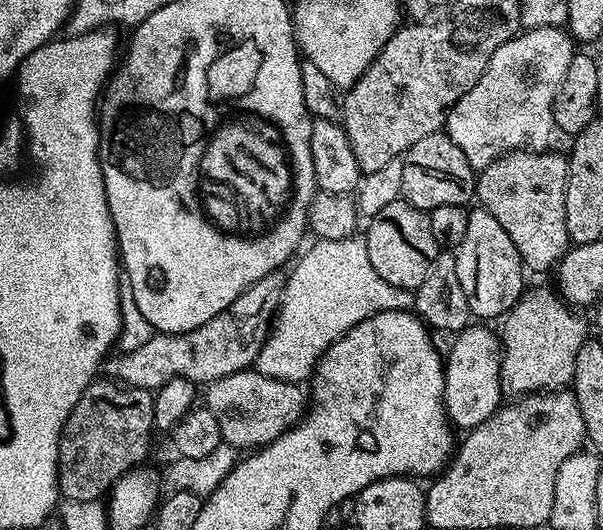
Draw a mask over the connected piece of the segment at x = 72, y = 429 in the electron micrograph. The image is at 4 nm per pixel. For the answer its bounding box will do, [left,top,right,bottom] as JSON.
[57,381,155,501]

